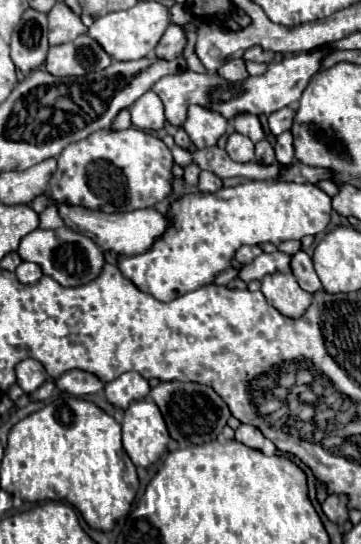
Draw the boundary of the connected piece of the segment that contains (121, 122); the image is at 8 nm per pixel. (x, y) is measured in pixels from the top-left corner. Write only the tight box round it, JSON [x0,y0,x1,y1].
[110,110,132,130]

